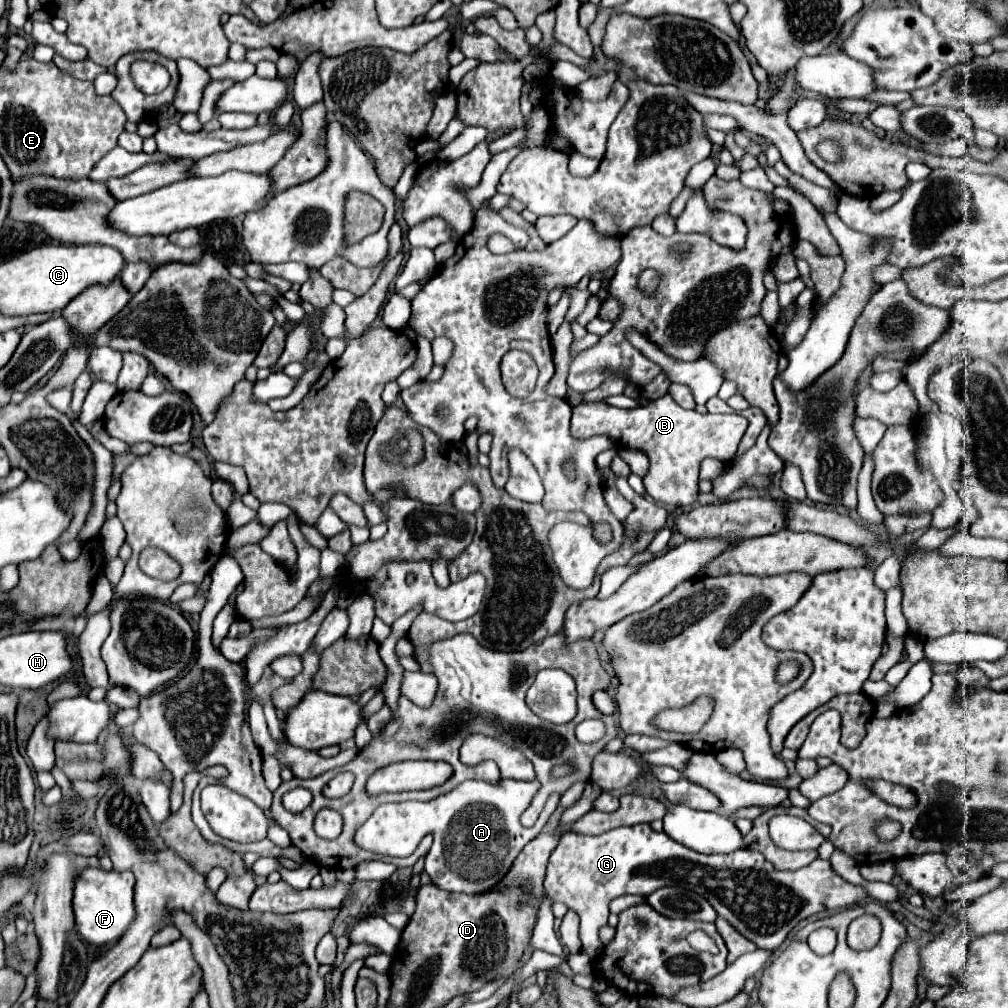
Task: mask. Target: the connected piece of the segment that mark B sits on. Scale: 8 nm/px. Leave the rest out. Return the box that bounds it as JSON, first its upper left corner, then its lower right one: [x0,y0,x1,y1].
[572,394,745,506]

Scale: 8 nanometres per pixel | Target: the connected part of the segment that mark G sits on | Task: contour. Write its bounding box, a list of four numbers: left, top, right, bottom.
[544,824,868,960]

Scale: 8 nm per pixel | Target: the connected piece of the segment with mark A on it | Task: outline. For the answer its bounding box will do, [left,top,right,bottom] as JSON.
[356,780,558,894]

